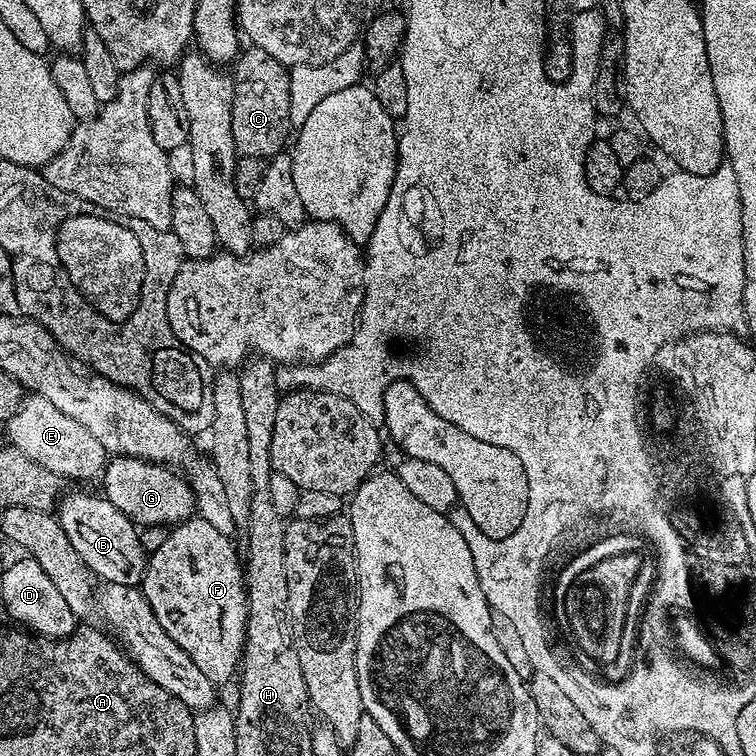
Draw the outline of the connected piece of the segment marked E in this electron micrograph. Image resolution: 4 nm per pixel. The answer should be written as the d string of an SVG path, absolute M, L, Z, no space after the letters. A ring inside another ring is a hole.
M32 394L25 397L17 414L6 421L5 428L11 447L67 481L97 479L107 464L108 453L98 438L94 438L86 426L79 425L74 418L67 417L62 410L41 396Z

